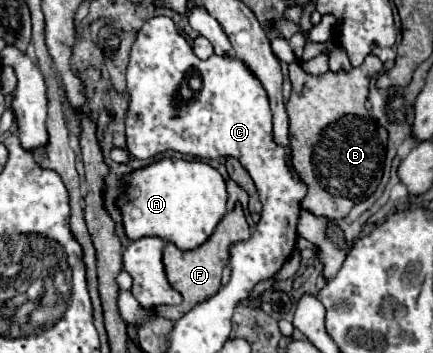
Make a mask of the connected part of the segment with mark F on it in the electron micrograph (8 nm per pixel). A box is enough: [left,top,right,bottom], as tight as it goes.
[158,204,250,320]

